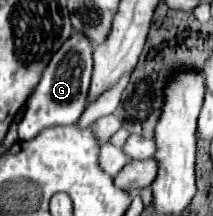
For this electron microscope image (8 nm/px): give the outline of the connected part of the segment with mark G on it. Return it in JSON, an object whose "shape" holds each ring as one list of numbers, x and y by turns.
{"shape":[[73,30,73,34,65,40,61,50,53,54,51,62,41,74,41,80,33,96,27,102,23,120,19,122,19,140,33,140,45,128,69,126,79,120,79,116,87,106,87,92,89,92,91,70,93,70,91,54,93,54,91,40,83,32]]}

